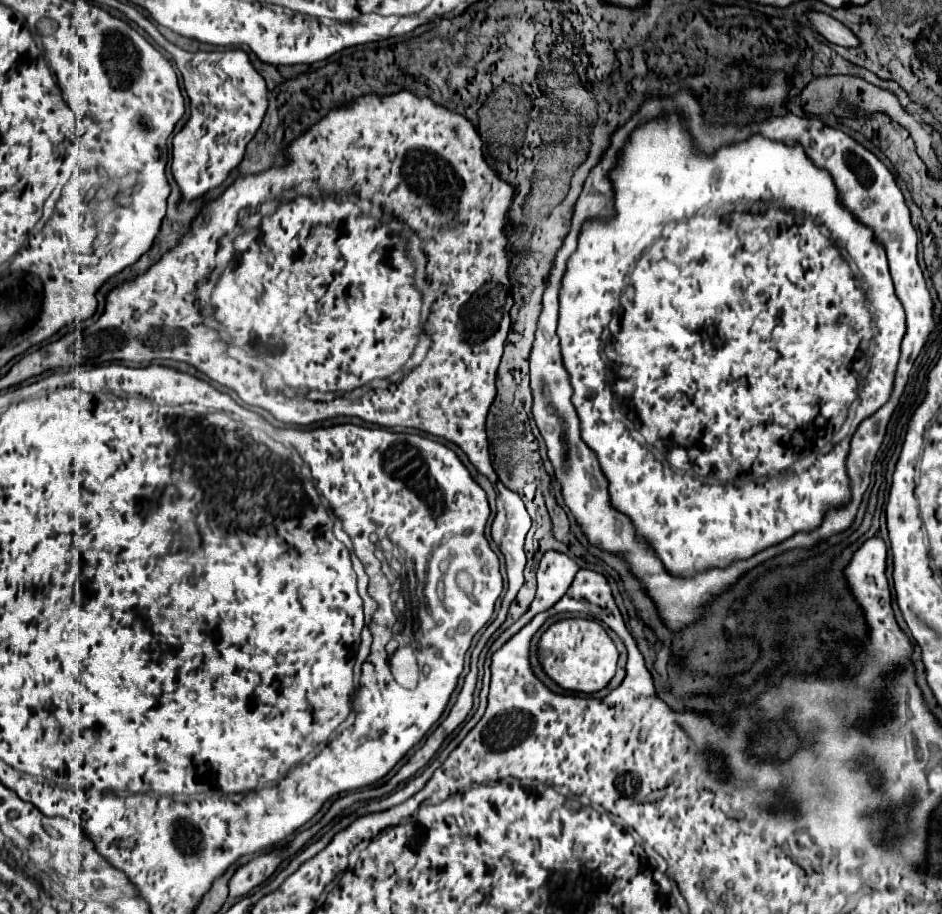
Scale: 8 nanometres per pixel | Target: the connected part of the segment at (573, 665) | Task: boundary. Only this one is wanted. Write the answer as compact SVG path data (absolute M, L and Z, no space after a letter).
M568 618L554 622L540 638L538 652L542 656L544 672L564 690L578 694L592 694L610 684L616 674L618 650L604 626L596 620L586 618Z

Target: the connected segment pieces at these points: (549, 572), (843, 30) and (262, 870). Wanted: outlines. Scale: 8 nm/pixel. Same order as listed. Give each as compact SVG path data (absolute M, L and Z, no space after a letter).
M554 550L546 552L538 566L538 592L534 602L530 604L528 612L502 634L502 642L508 640L512 634L516 634L522 626L526 626L536 614L552 608L568 592L576 572L578 572L576 562L572 562L566 554Z
M808 12L808 22L832 44L844 46L844 48L856 48L860 46L860 40L854 36L852 30L848 30L842 22L820 14L820 12Z
M268 852L268 854L256 856L248 864L240 866L228 882L230 896L232 898L246 896L252 888L262 884L266 878L270 878L280 862L282 862L282 856L278 852Z

